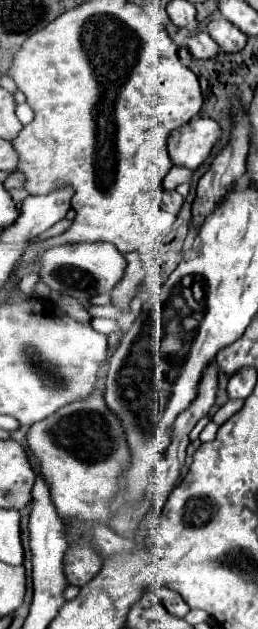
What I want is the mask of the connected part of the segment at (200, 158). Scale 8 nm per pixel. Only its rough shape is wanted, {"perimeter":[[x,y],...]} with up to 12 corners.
{"perimeter":[[193,118],[171,132],[173,166],[195,170],[219,142],[221,128]]}

